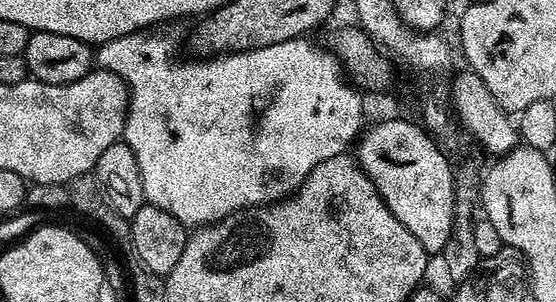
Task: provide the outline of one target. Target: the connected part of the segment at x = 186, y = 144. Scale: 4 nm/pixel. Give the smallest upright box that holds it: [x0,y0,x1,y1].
[94,32,364,228]

